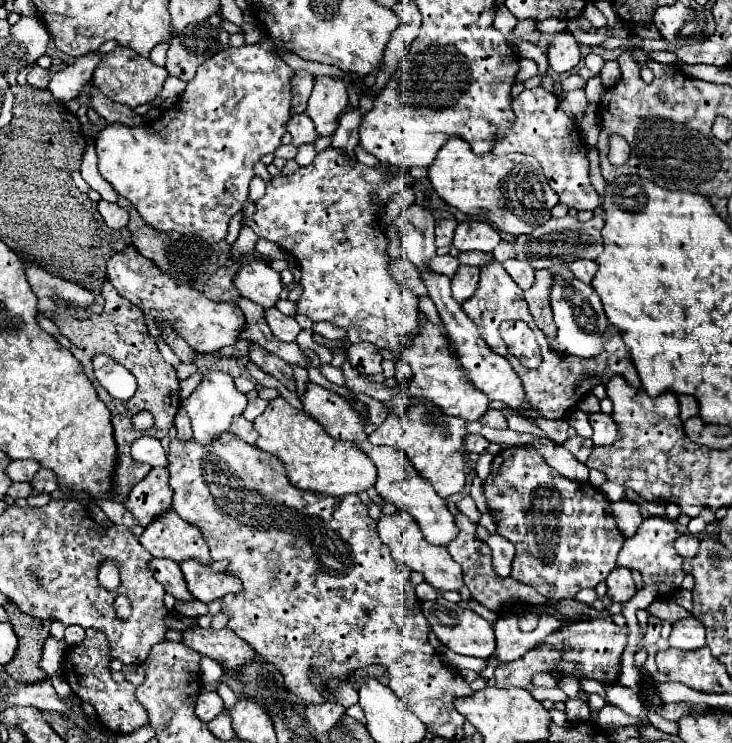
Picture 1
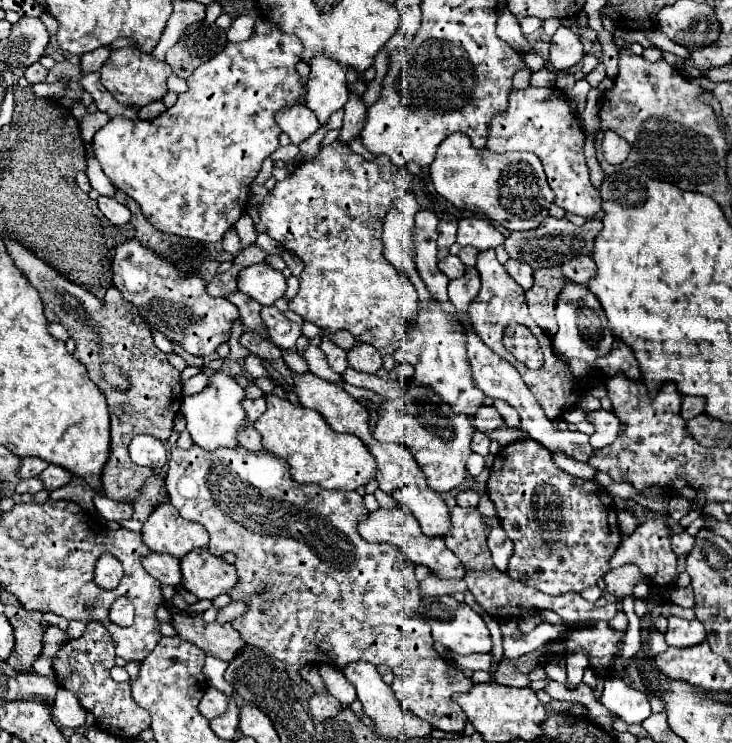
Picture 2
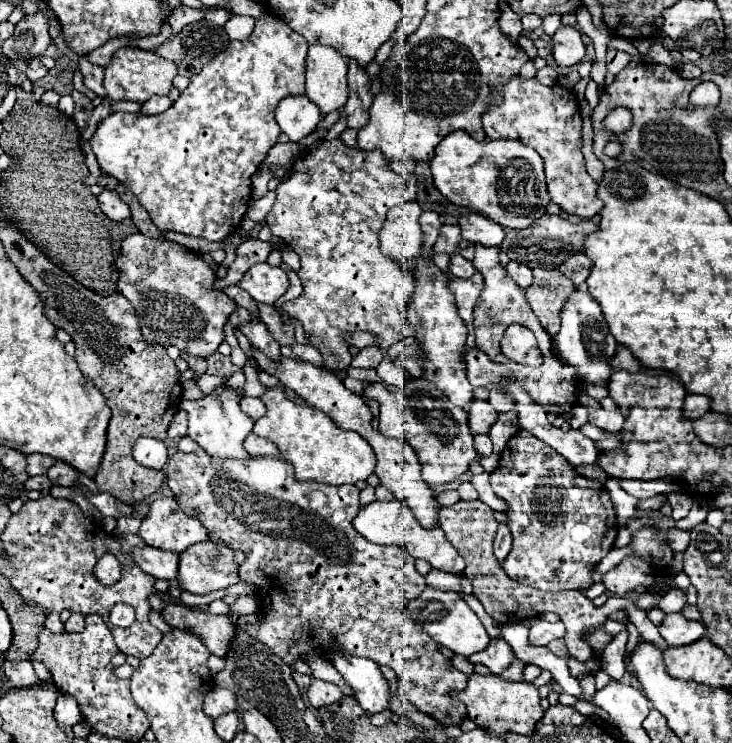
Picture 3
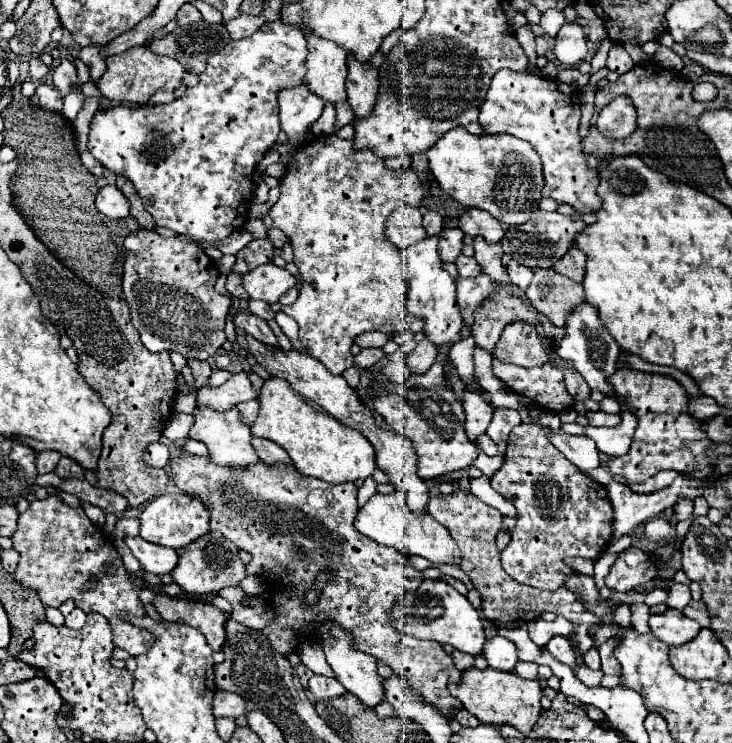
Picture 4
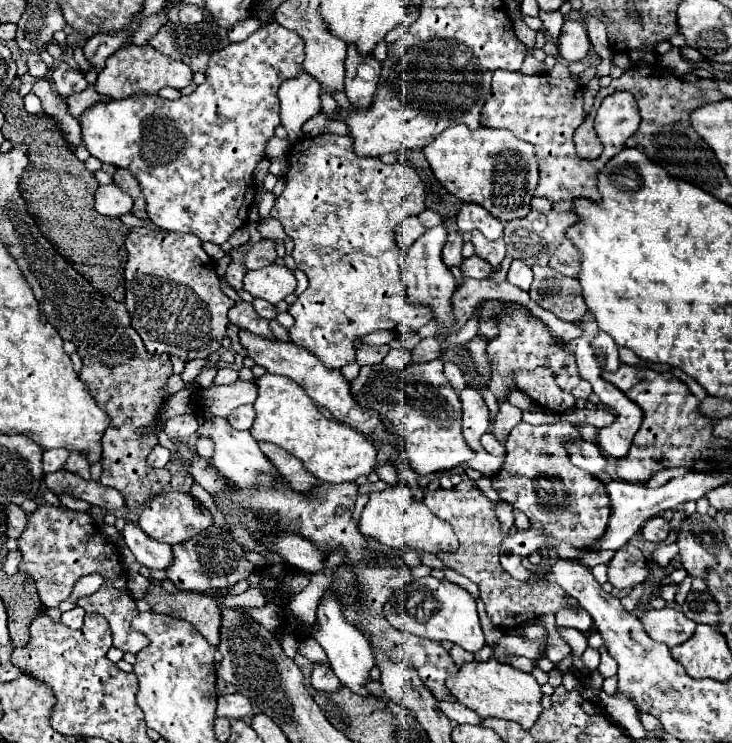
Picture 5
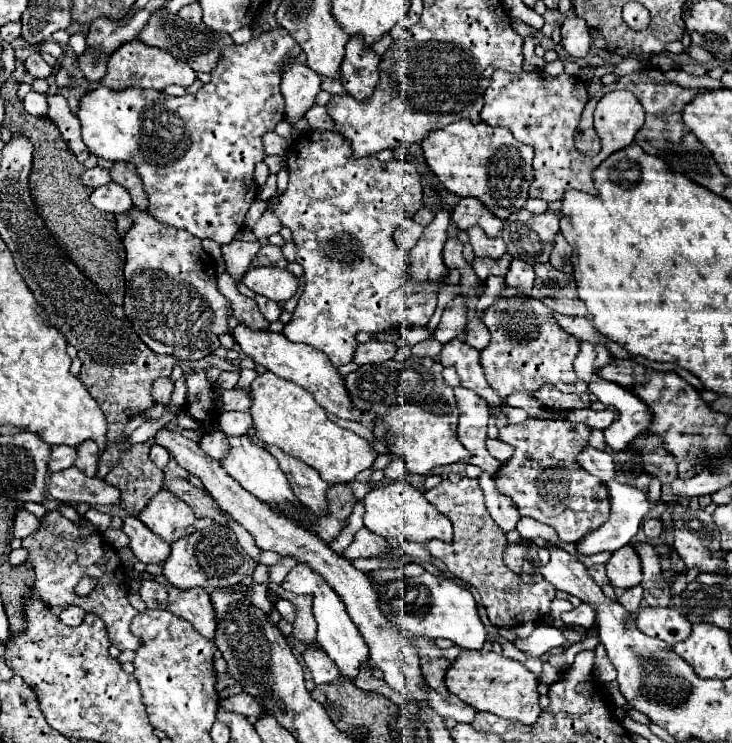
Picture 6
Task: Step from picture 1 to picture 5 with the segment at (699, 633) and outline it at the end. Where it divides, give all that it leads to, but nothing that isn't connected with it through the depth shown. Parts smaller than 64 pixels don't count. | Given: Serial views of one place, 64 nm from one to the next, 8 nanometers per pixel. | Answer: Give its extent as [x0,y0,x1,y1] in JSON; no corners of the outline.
[642,606,696,648]

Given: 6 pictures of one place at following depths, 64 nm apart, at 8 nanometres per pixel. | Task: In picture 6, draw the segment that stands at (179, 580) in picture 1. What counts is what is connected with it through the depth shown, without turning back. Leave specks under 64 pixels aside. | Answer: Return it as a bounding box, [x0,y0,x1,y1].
[124,516,170,564]

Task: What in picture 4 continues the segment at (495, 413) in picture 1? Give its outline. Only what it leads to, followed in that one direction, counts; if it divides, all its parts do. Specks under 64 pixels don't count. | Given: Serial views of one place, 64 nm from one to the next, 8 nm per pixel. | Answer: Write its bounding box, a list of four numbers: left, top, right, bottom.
[462,392,494,440]

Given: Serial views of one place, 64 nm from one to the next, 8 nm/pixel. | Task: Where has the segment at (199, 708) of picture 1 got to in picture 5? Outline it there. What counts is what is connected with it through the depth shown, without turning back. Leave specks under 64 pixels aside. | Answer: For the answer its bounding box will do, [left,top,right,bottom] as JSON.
[216,694,252,718]

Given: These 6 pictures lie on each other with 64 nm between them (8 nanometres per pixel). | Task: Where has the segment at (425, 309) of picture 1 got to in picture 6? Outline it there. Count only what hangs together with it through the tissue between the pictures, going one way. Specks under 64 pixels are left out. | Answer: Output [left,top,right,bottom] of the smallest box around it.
[394,218,424,250]

